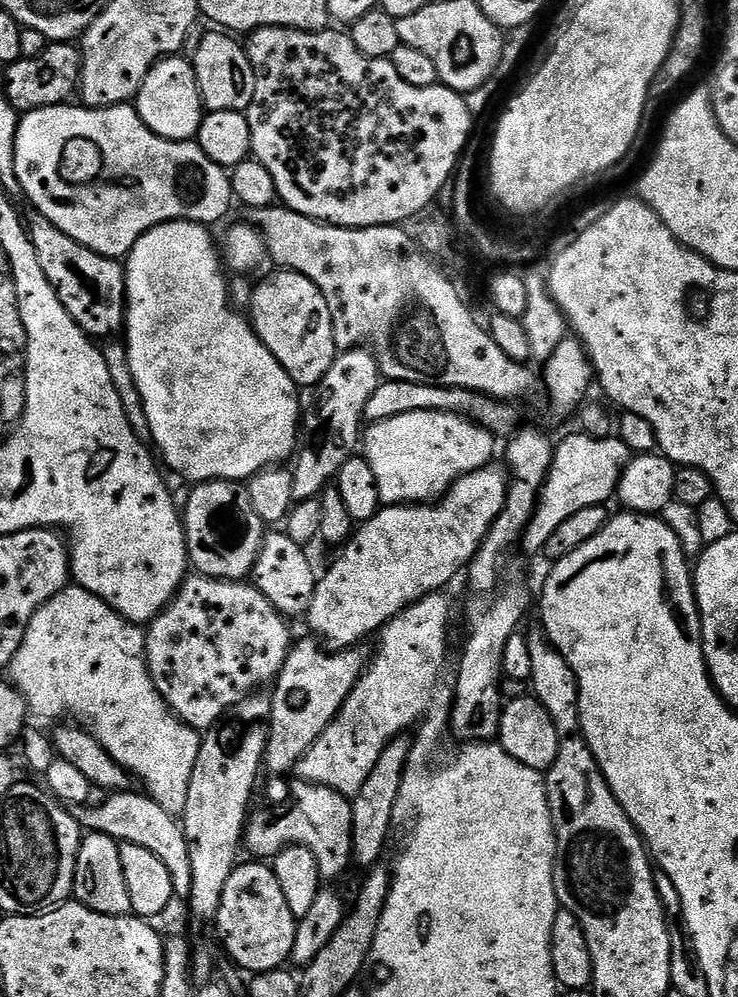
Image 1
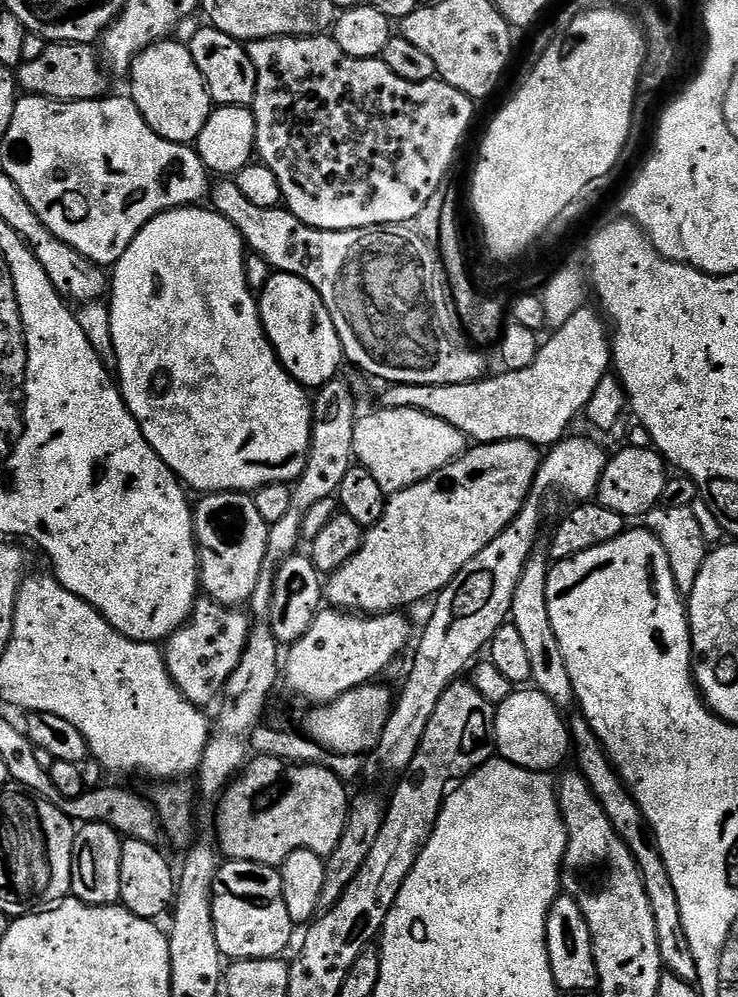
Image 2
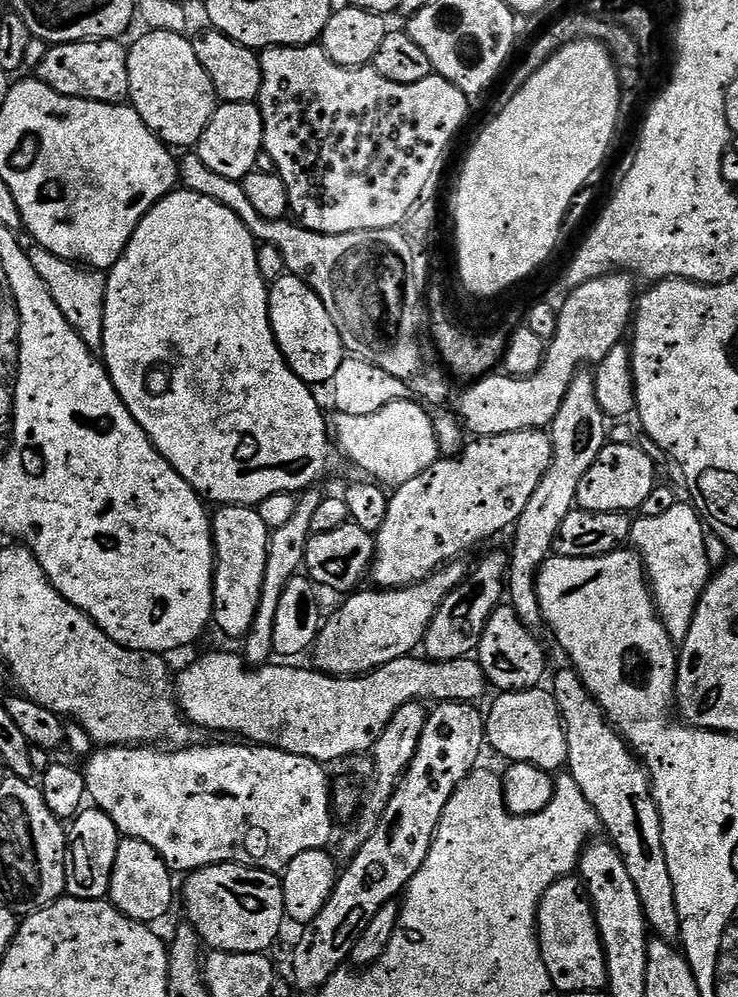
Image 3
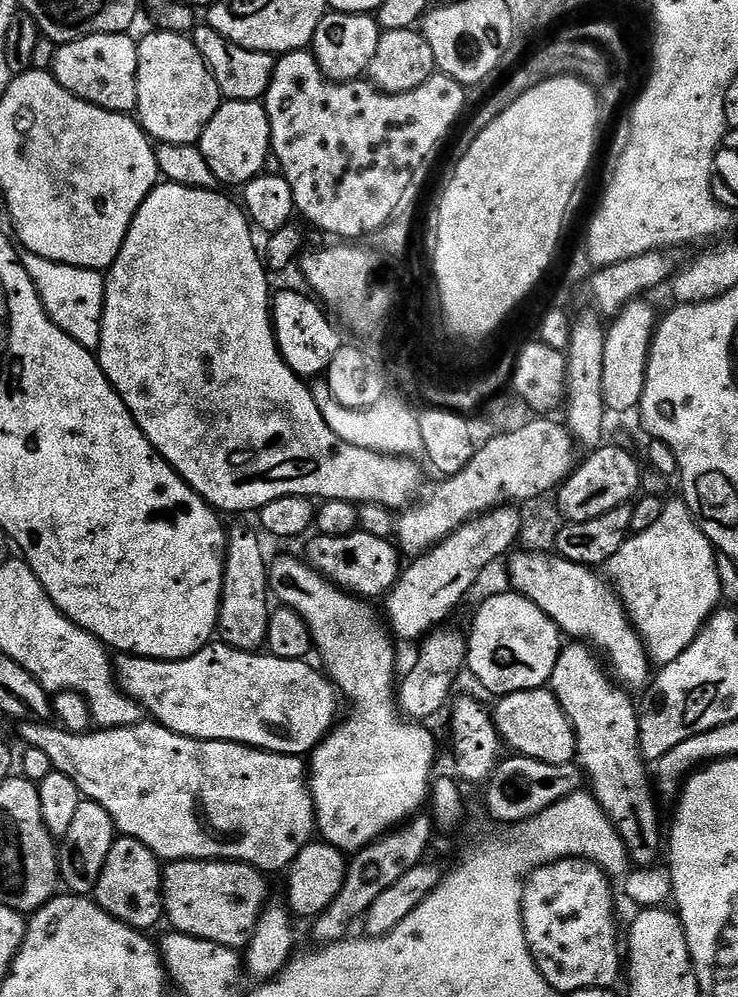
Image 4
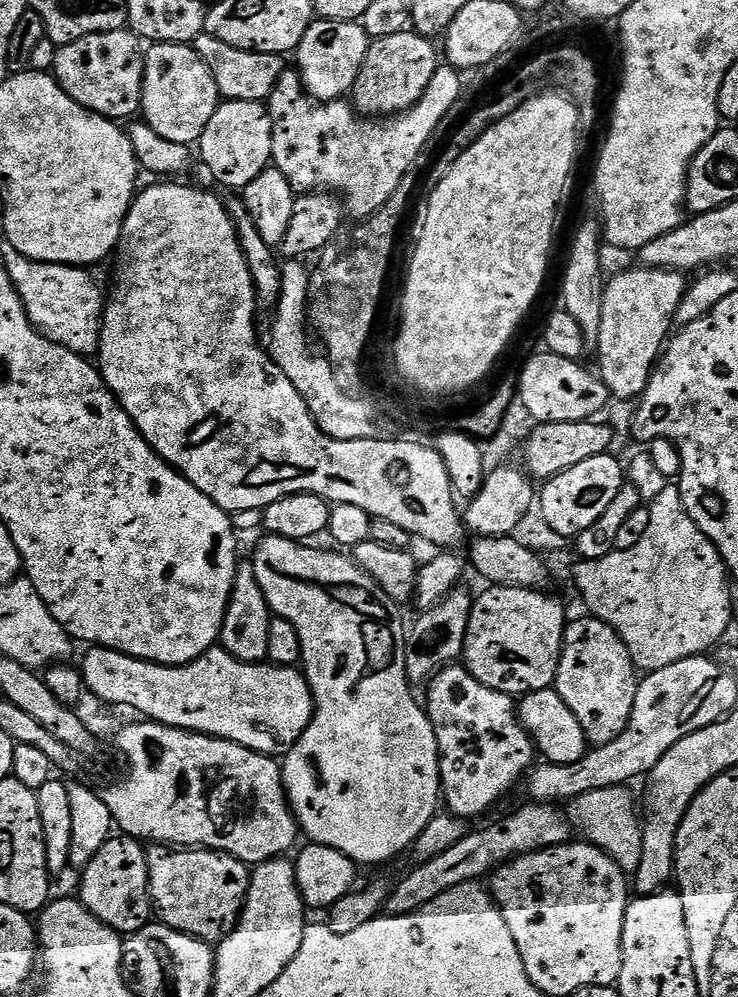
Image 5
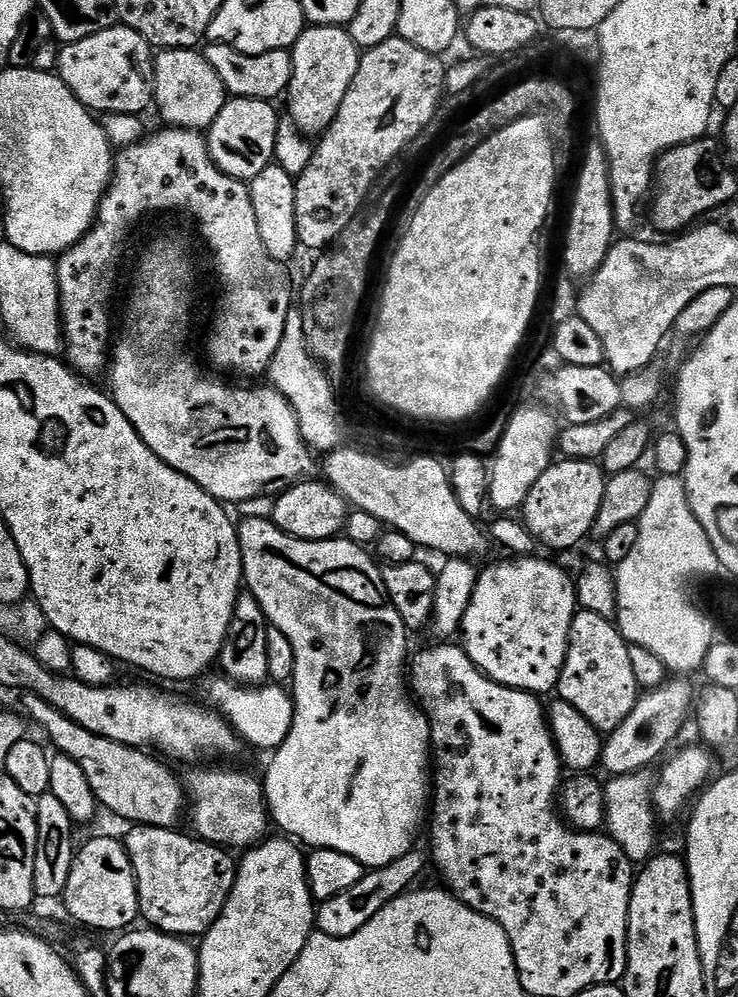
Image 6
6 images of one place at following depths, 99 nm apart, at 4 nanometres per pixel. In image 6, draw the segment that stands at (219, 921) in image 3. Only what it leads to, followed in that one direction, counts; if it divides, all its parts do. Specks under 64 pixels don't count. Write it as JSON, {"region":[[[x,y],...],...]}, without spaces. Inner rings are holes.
{"region":[[[137,824],[129,829],[122,839],[134,866],[140,916],[148,919],[145,921],[151,927],[169,936],[203,937],[222,914],[236,881],[238,864],[233,853],[176,828]]]}

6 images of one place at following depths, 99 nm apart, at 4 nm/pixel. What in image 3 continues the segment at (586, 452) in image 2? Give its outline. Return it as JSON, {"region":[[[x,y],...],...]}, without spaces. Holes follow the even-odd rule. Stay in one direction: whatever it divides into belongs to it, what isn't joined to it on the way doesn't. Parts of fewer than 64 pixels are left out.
{"region":[[[496,552],[486,557],[477,568],[473,567],[463,582],[438,606],[424,635],[423,655],[432,661],[471,657],[480,647],[486,622],[490,622],[494,610],[501,607],[505,599],[507,575],[508,556],[505,553]]]}

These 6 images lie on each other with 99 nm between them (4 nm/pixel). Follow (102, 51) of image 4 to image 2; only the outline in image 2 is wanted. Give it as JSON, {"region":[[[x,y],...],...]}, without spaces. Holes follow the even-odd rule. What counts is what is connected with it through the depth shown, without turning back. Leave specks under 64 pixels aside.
{"region":[[[52,42],[44,47],[39,58],[34,58],[34,62],[20,65],[18,88],[21,93],[48,96],[51,100],[99,100],[109,91],[107,75],[109,73],[93,45]]]}

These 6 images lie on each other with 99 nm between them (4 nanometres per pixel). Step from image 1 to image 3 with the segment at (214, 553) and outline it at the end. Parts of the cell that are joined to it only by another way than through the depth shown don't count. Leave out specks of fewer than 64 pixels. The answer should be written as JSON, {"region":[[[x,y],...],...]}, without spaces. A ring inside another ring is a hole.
{"region":[[[229,504],[215,509],[212,521],[212,547],[216,550],[216,569],[212,579],[212,624],[236,642],[254,626],[258,598],[262,598],[262,578],[266,578],[266,558],[270,530],[255,507]]]}

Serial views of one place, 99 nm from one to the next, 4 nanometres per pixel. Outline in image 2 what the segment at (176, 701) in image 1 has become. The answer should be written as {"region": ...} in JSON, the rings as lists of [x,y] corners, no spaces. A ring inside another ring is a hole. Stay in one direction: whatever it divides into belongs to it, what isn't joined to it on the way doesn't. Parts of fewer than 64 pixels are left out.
{"region":[[[207,598],[197,599],[188,620],[168,637],[162,648],[170,678],[190,703],[207,709],[208,703],[223,693],[230,674],[242,662],[251,629],[252,620],[247,611],[227,608]]]}

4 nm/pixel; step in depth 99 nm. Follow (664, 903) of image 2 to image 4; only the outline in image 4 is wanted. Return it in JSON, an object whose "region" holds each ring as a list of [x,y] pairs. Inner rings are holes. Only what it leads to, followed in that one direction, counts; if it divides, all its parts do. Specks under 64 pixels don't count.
{"region":[[[568,642],[561,647],[560,657],[554,666],[554,674],[550,681],[550,691],[556,695],[562,710],[570,718],[576,735],[578,763],[590,785],[590,791],[627,846],[628,856],[632,859],[633,865],[637,869],[659,865],[666,848],[666,836],[663,831],[660,833],[660,812],[656,809],[658,796],[654,791],[653,781],[648,781],[649,765],[640,753],[638,704],[636,708],[635,702],[628,697],[631,695],[613,679],[601,657],[583,642]]]}

